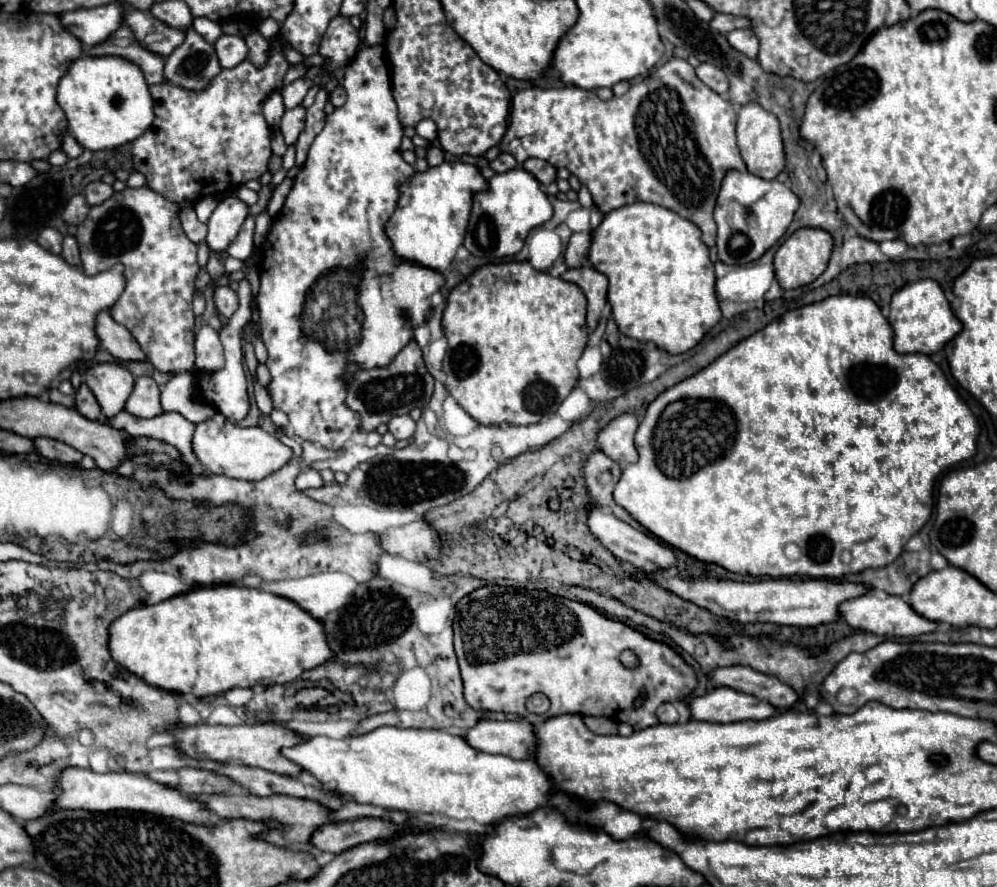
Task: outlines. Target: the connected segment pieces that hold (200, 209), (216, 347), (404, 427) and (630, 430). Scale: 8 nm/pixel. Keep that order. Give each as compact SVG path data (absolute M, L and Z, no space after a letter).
M204 196L204 198L200 198L200 200L194 204L194 210L196 210L196 214L198 214L198 220L200 220L200 222L208 222L208 218L210 218L210 214L214 212L216 204L218 204L218 198L216 198L216 196Z
M202 326L196 336L196 368L200 372L218 372L224 364L222 342L218 332L210 326Z
M408 414L394 416L394 418L388 422L388 430L394 434L394 438L396 438L396 440L410 438L410 436L414 436L416 422L414 422L414 420L412 420Z
M622 414L614 418L600 434L598 448L618 462L622 468L634 464L638 460L638 452L634 446L634 434L638 430L638 420L634 414Z

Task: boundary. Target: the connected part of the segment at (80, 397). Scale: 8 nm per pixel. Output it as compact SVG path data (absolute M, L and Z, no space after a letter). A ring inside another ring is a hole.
M82 384L82 386L78 388L78 392L76 392L76 410L78 410L82 416L90 418L90 420L100 420L100 418L102 418L102 408L100 408L100 404L96 402L94 394L90 392L90 388L88 388L86 384Z

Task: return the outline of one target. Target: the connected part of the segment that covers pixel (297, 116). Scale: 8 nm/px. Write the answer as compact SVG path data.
M296 106L296 108L284 112L282 122L280 122L280 130L282 130L282 136L288 146L296 144L300 132L304 130L304 116L306 116L306 110L302 106Z

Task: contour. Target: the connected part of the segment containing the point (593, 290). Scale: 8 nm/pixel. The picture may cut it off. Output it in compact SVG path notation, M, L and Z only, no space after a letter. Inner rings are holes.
M584 264L582 268L568 268L562 274L562 280L578 284L586 298L588 298L588 326L594 328L598 324L600 312L606 304L606 290L608 290L608 280L602 272L598 272L594 266Z

